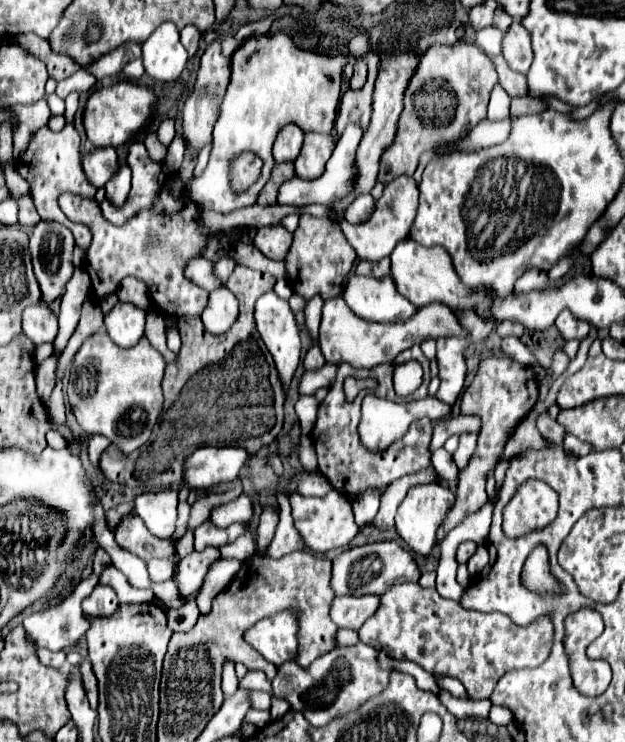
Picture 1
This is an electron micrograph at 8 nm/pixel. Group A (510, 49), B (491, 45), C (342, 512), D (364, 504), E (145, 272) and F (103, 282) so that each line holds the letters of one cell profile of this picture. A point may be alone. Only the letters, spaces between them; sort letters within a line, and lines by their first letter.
A
B
C
D
E F

